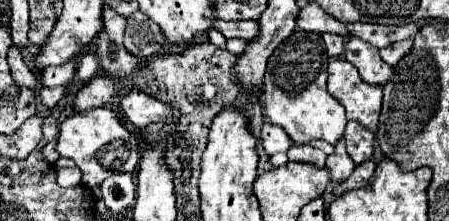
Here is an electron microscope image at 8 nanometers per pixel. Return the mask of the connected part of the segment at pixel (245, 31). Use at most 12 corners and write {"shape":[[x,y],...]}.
{"shape":[[216,20],[226,38],[254,40],[260,32],[258,22]]}

